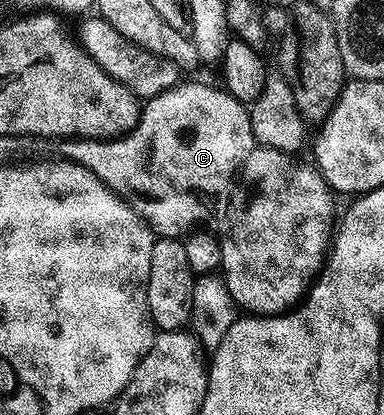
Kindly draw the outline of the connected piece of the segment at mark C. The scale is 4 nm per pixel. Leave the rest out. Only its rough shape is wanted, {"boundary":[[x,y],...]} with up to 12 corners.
{"boundary":[[226,89],[69,137],[159,237],[219,239],[240,310],[288,312],[337,224],[314,164]]}

